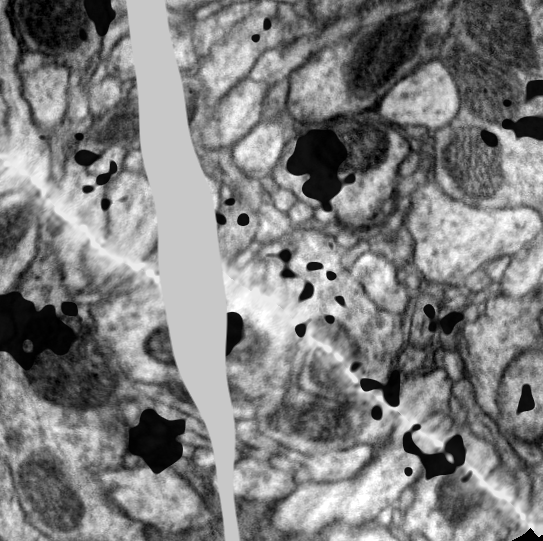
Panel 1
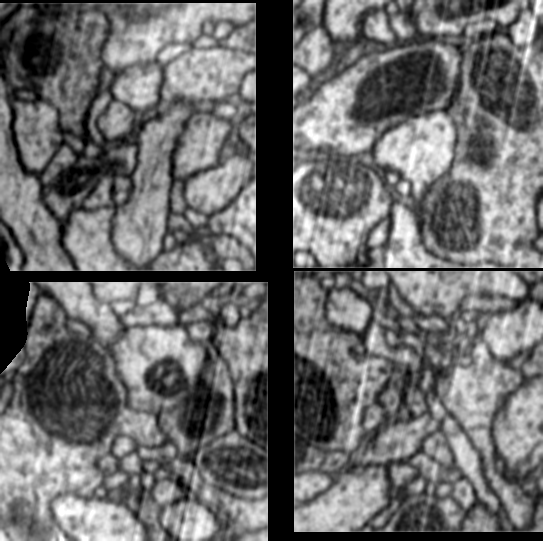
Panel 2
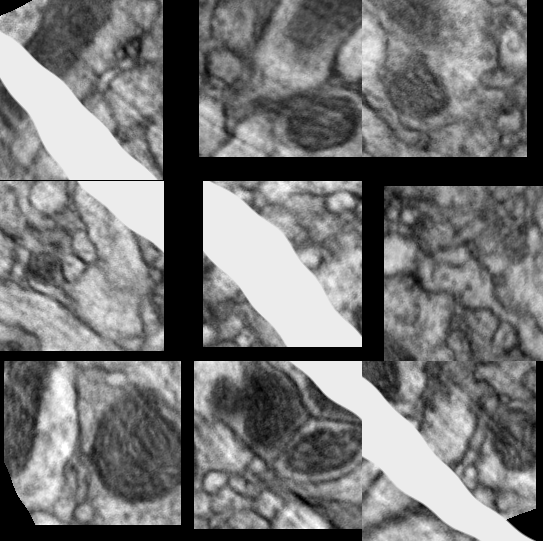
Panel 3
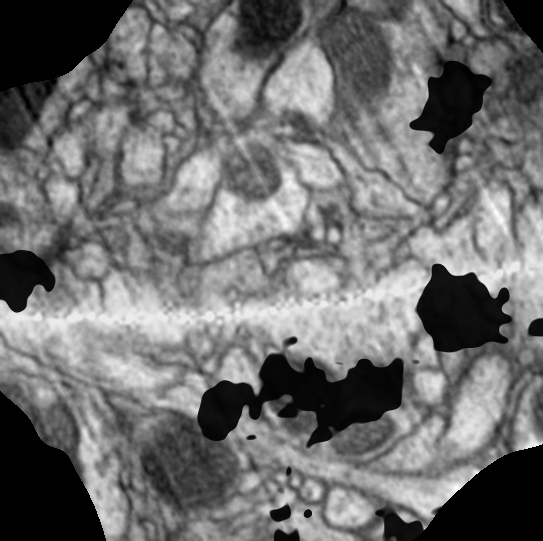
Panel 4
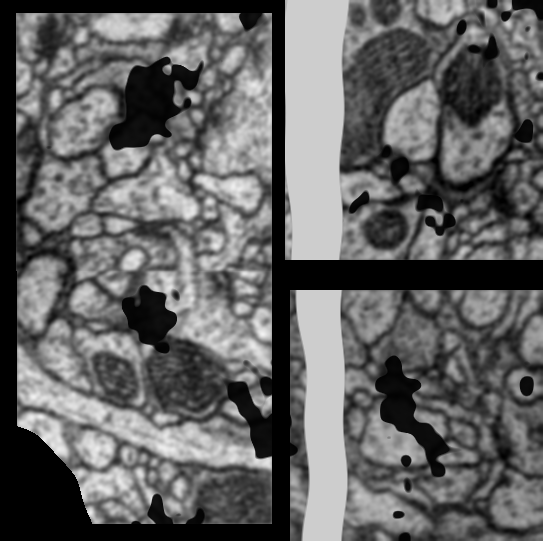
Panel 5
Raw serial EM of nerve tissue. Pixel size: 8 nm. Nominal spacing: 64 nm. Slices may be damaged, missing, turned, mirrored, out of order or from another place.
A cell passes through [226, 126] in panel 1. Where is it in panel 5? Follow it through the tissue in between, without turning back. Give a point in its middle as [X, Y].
[484, 300]

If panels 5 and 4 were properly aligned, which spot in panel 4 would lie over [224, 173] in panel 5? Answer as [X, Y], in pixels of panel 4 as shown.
[409, 193]

